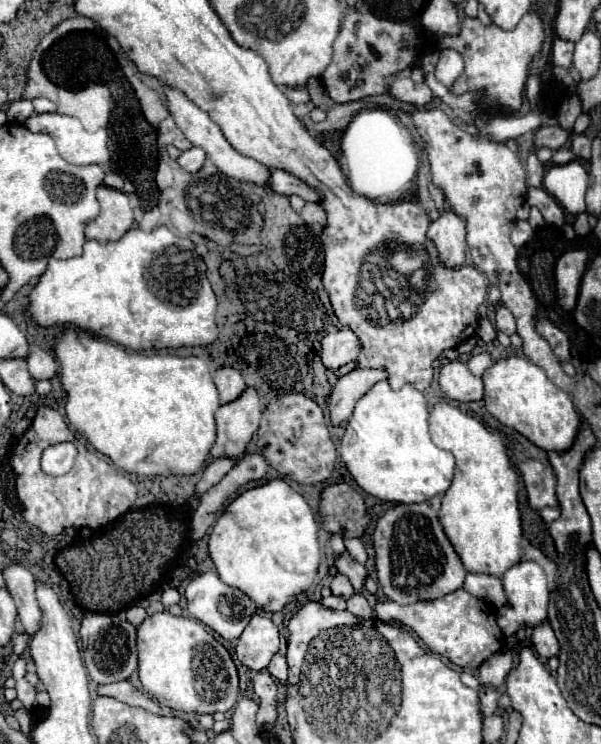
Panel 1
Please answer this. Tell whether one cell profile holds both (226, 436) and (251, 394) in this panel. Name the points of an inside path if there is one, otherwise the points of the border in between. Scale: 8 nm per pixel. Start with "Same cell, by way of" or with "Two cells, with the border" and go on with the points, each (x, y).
Same cell, by way of (238, 414)

